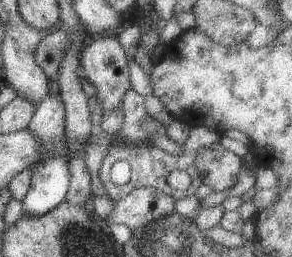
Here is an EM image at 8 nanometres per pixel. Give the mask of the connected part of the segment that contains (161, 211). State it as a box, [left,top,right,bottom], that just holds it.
[105,187,175,229]

